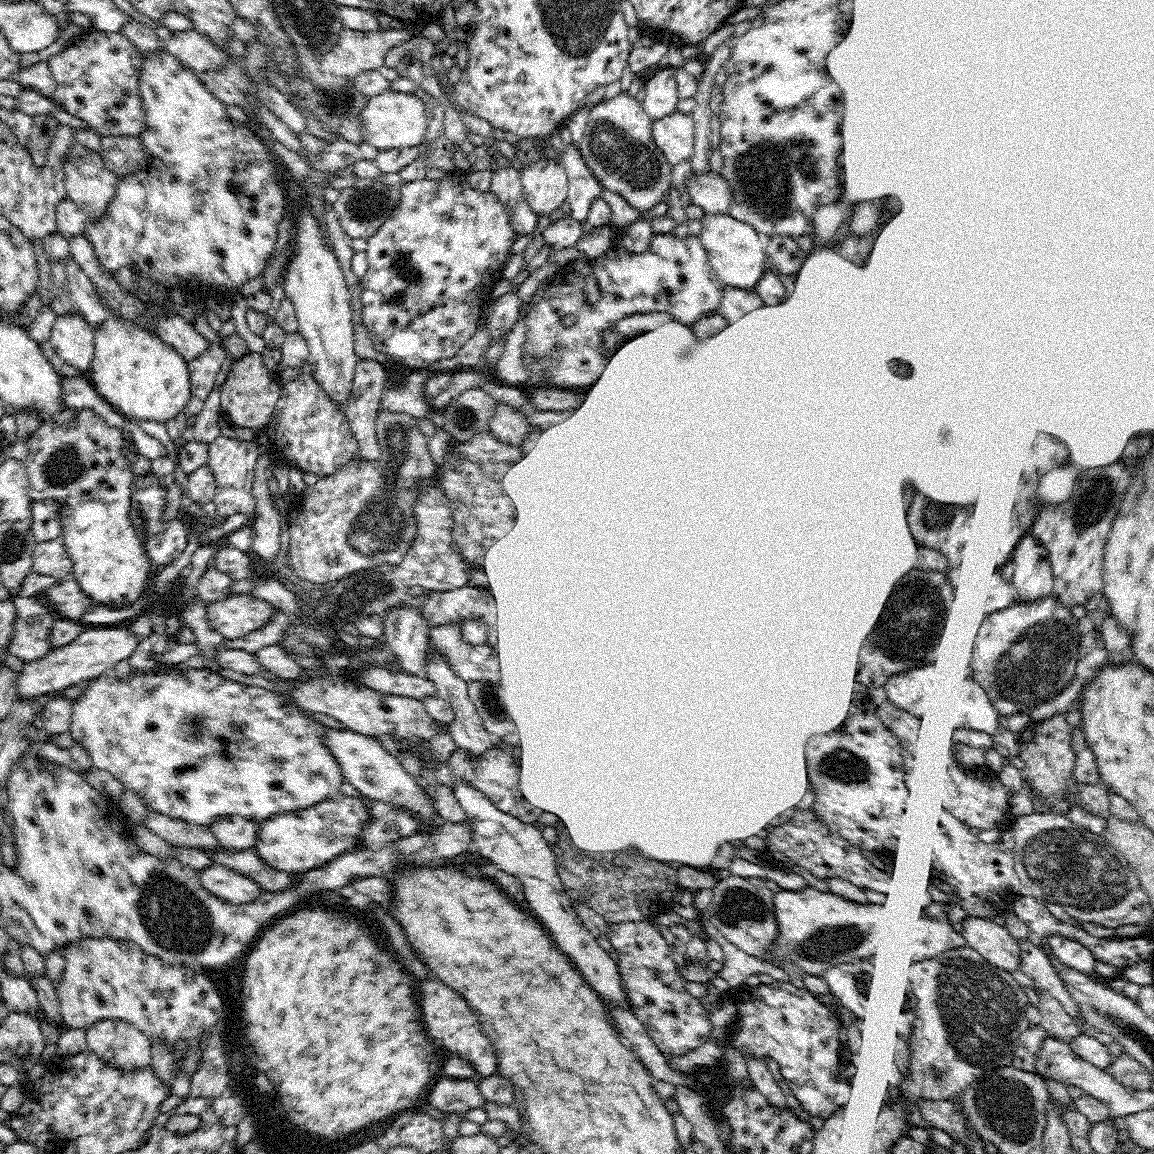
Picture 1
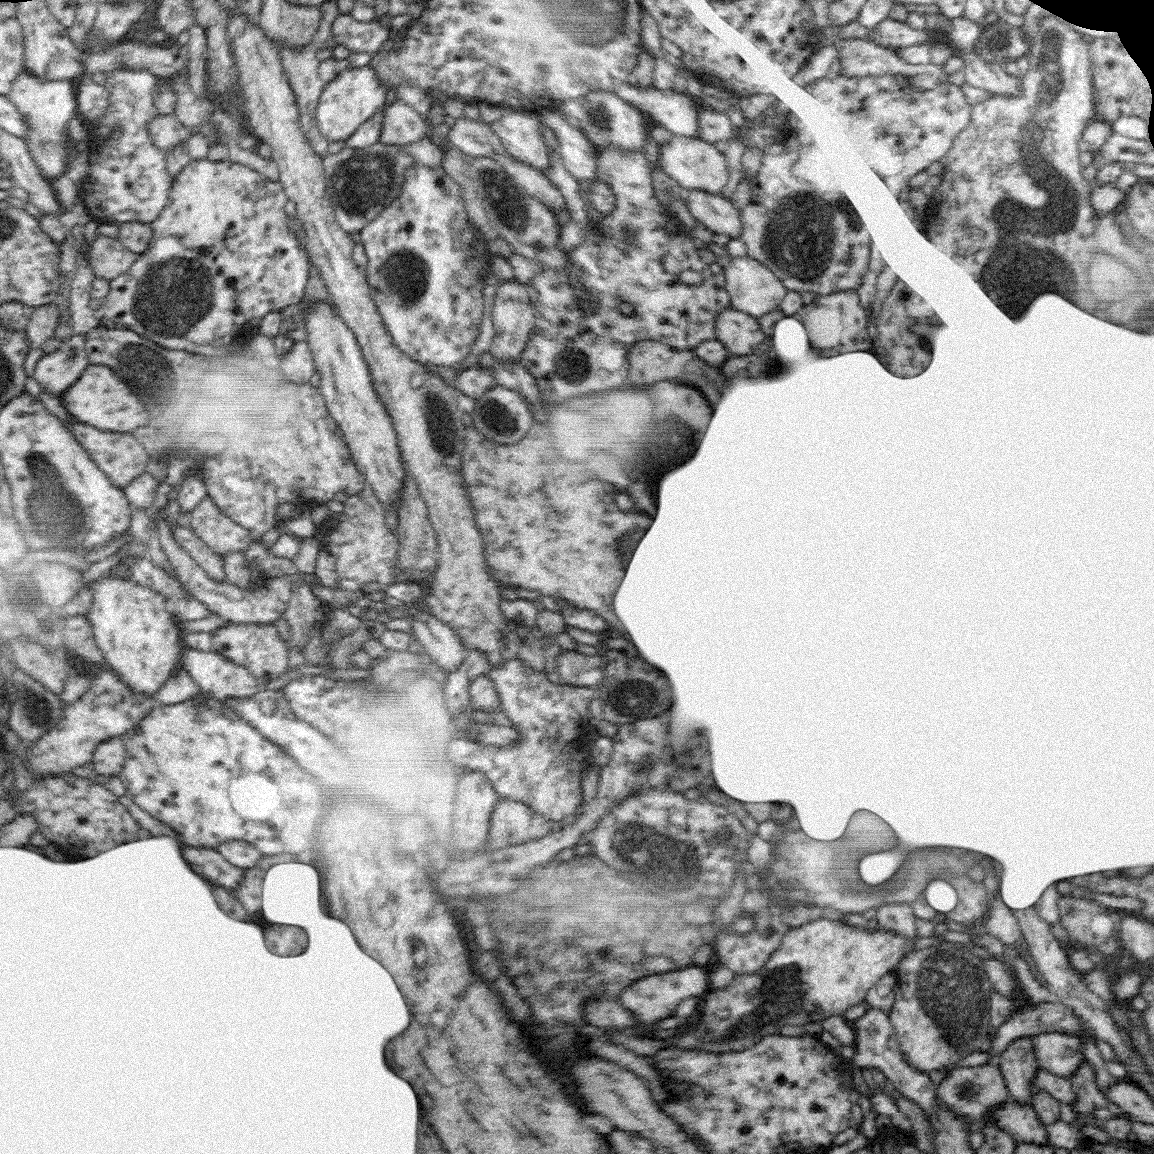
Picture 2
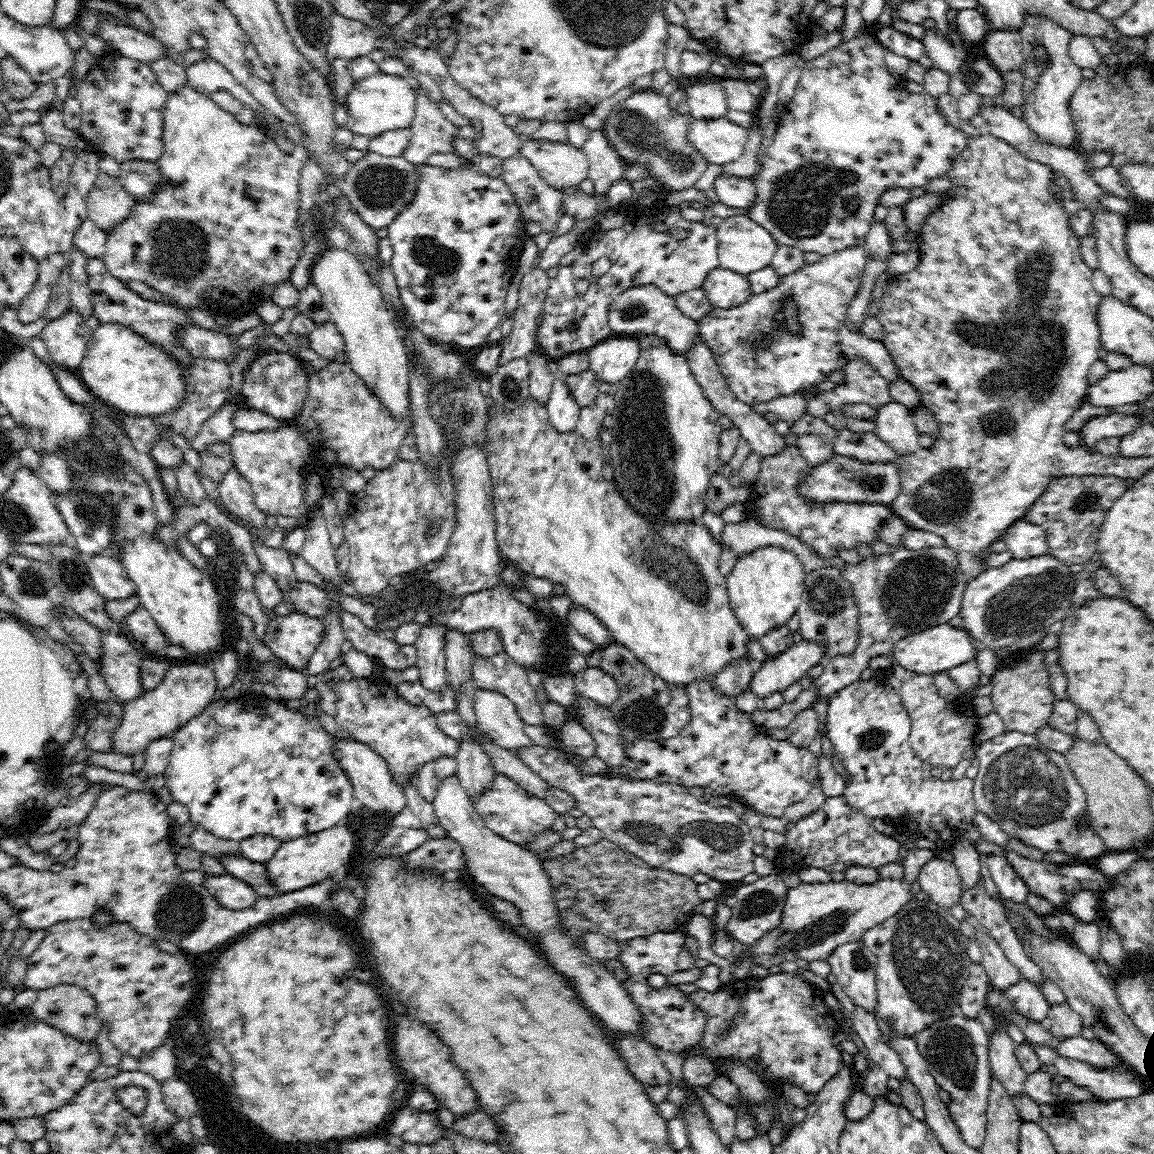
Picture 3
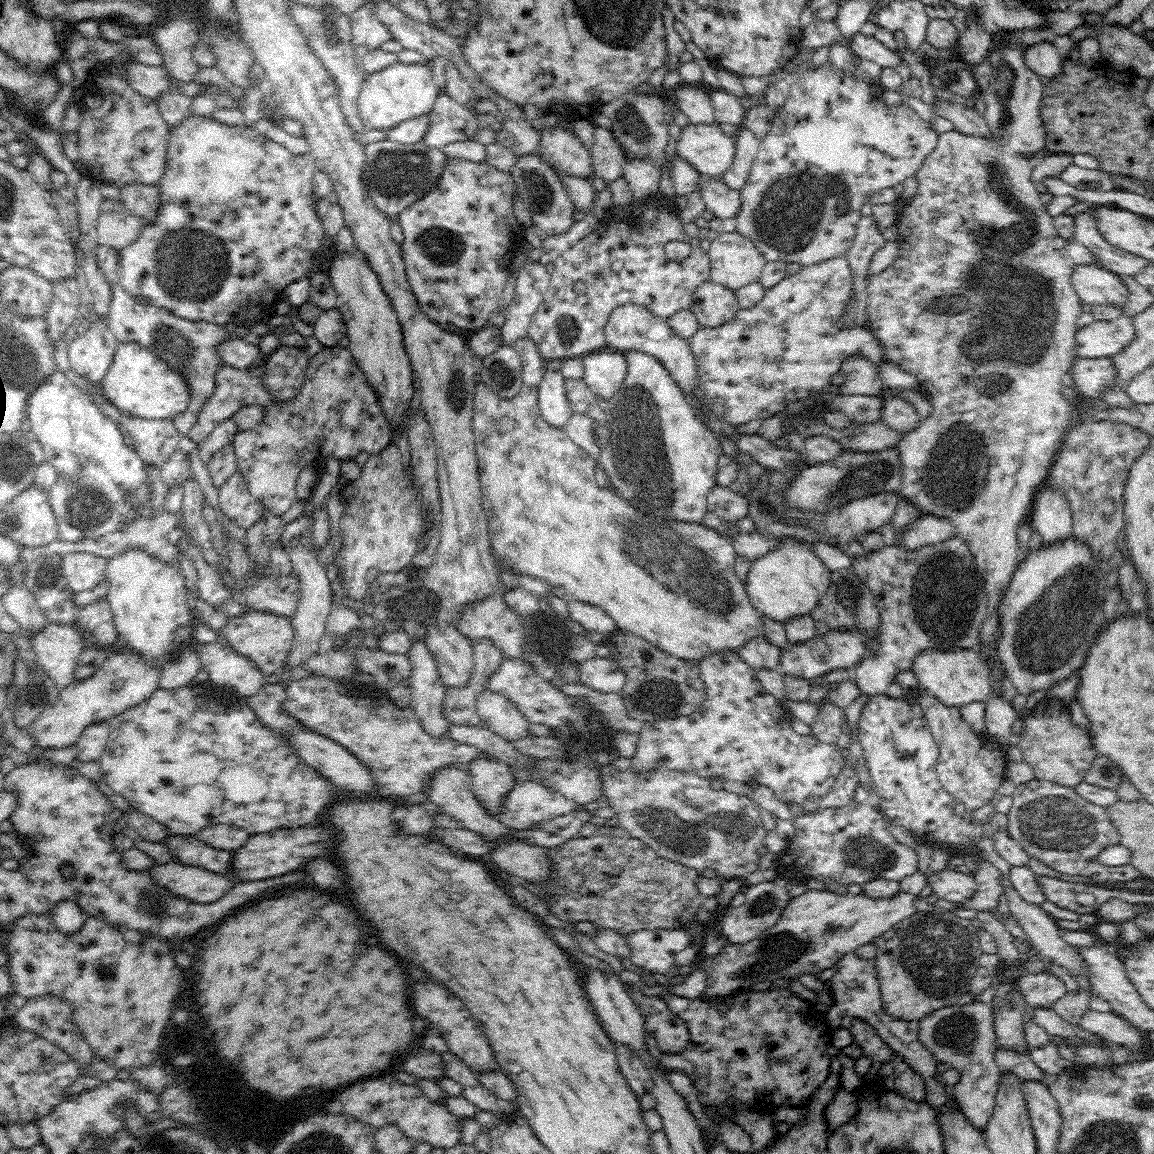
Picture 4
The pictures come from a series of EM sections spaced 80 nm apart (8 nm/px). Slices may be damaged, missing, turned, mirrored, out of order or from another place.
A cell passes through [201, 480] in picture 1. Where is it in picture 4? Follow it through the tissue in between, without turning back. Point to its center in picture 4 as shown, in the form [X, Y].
[235, 502]

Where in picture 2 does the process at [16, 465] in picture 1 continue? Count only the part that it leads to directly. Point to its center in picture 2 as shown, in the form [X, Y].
[1, 536]

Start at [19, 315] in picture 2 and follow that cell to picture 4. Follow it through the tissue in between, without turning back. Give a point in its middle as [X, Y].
[25, 292]

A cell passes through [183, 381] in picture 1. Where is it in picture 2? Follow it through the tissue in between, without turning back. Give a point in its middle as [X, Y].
[102, 399]

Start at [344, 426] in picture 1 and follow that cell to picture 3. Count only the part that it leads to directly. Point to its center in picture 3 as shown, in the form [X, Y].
[345, 422]

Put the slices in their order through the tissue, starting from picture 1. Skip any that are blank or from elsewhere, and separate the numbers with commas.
1, 3, 4, 2

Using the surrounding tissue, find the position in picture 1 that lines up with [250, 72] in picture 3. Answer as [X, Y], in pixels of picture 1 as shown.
[246, 67]

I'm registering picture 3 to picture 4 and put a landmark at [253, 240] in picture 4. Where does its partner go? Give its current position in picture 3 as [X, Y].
[244, 238]

